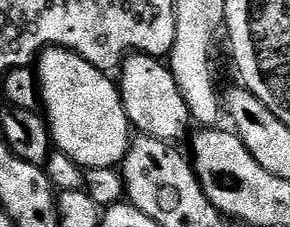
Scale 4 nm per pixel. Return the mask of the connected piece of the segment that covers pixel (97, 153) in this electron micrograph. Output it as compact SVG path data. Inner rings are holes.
M49 47L40 56L36 58L34 62L34 72L36 74L36 80L40 82L40 104L42 106L43 116L48 122L48 132L52 134L53 146L57 149L61 149L66 155L70 155L70 159L74 159L74 163L78 163L81 169L87 171L94 167L106 167L107 169L116 169L117 166L123 162L125 155L128 153L129 144L134 136L133 130L128 124L128 116L126 111L122 107L122 99L120 98L120 91L115 80L112 81L105 70L94 67L86 59L82 59L77 53L72 52L70 49L62 49L59 47Z

